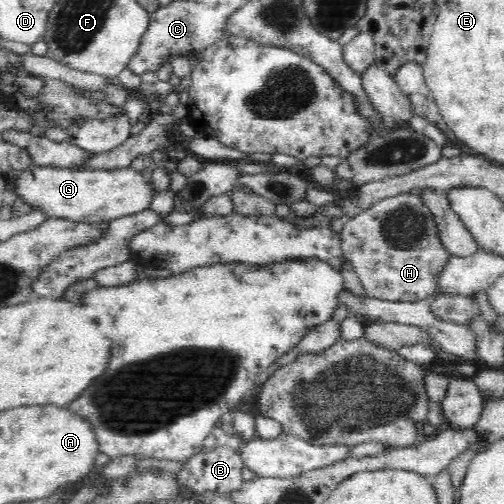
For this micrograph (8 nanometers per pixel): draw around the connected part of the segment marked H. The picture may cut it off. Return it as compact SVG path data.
M404 193L377 200L370 208L357 212L344 220L340 233L341 250L346 261L361 282L366 298L387 302L418 302L434 294L433 278L444 268L448 253L438 239L438 231L433 226L431 214L423 206L419 196Z

